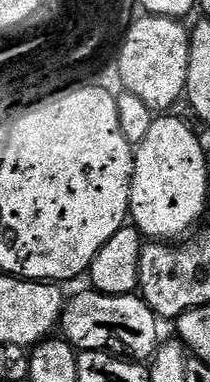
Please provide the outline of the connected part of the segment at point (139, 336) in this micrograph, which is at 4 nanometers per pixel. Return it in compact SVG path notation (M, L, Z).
M86 288L82 294L66 301L65 309L61 312L59 330L60 333L65 333L62 334L64 341L78 351L110 350L120 352L129 360L149 360L156 354L159 345L157 325L157 315L144 298L136 293L103 294Z

